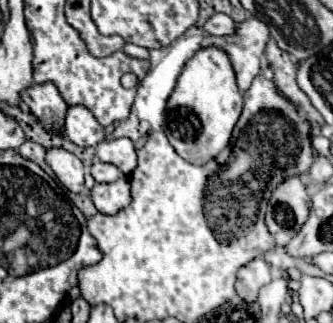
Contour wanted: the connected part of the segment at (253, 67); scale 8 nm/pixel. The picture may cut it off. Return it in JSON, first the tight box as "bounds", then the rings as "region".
{"bounds":[200,18,268,92],"region":[[[250,18],[250,20],[244,20],[242,24],[238,24],[234,34],[204,36],[200,48],[216,46],[216,48],[224,50],[236,72],[238,88],[244,92],[250,88],[252,80],[260,72],[260,60],[264,56],[266,40],[268,40],[266,24],[258,22],[256,18]]]}

